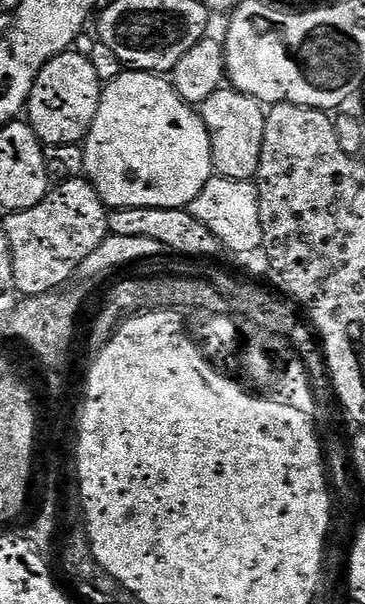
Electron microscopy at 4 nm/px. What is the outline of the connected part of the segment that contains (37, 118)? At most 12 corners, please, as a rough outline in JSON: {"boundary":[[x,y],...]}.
{"boundary":[[77,49],[48,59],[27,122],[42,144],[81,143],[103,83]]}

